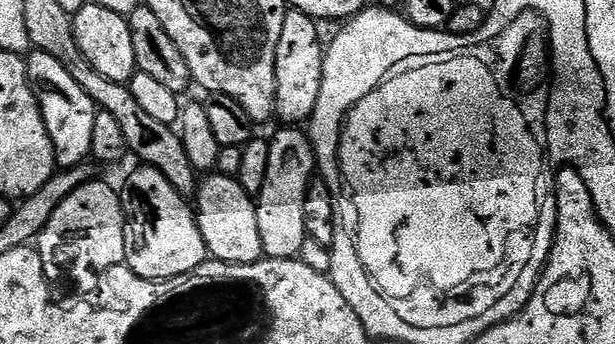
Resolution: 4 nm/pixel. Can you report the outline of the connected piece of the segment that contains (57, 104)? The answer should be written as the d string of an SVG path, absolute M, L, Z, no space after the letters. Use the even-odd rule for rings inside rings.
M34 51L25 62L30 86L44 115L44 127L48 127L48 139L52 139L55 162L64 169L83 164L90 157L92 147L92 122L96 120L94 101L82 90L80 83L64 71L64 63L52 55Z

